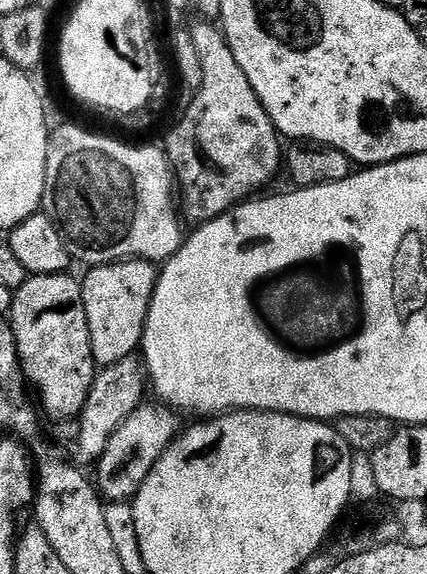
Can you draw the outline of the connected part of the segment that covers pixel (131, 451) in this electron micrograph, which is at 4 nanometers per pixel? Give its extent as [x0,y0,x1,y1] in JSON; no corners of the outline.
[94,401,182,503]

